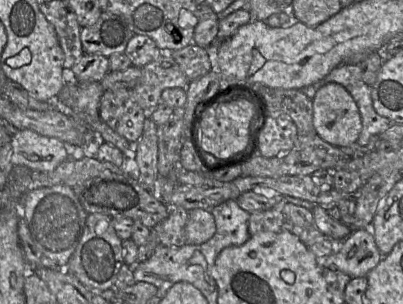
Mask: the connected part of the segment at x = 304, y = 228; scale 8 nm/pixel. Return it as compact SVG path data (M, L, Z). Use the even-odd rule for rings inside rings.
M279 201L268 210L250 213L248 230L251 236L267 231L289 231L307 246L325 237L318 229L311 210L286 201Z

